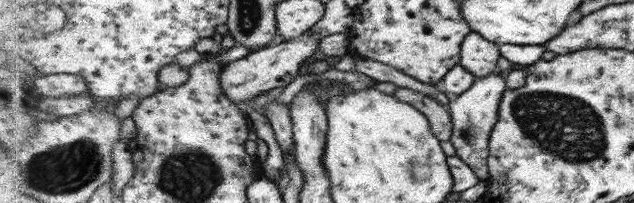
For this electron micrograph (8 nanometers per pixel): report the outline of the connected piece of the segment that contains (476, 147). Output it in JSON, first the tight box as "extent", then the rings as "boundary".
{"extent":[447,71,506,181],"boundary":[[[498,71],[487,77],[476,79],[473,85],[460,96],[452,96],[447,105],[453,115],[453,136],[451,143],[456,149],[456,156],[467,162],[477,174],[479,180],[487,181],[489,177],[488,155],[489,138],[492,129],[497,123],[500,101],[506,90],[506,79]]]}

